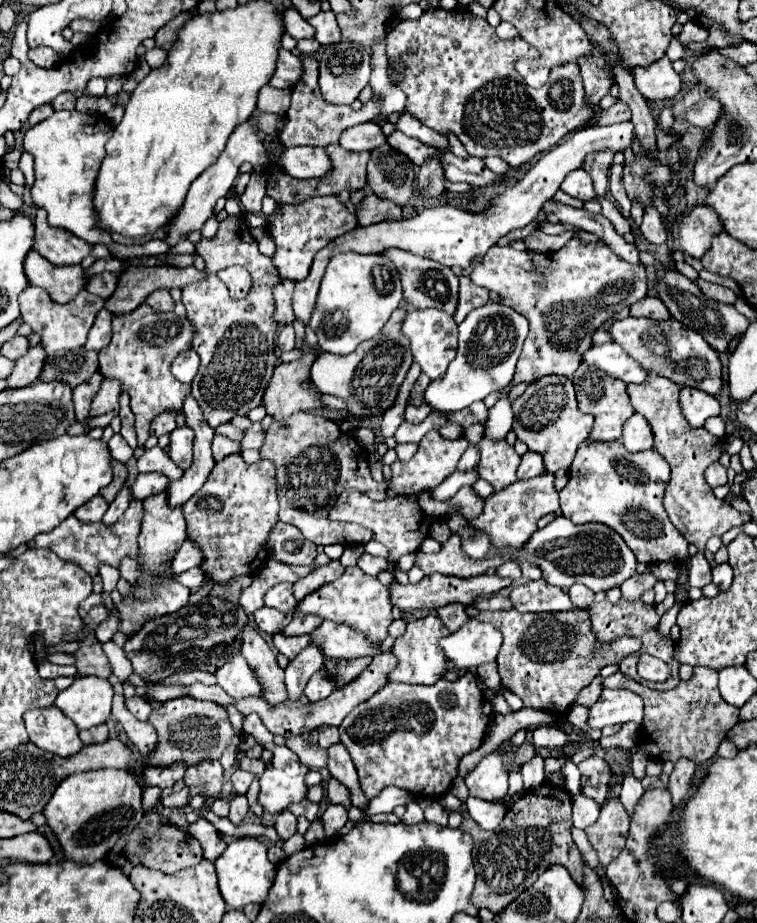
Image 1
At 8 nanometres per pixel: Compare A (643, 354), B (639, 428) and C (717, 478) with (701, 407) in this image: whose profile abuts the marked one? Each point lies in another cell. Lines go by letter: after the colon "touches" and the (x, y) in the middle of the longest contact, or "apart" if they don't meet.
A: touches (700, 389)
B: apart
C: apart

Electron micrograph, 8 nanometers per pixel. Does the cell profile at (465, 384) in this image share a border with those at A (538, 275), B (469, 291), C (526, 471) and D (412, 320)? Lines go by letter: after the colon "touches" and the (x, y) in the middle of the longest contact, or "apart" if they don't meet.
A: touches (525, 337)
B: touches (472, 310)
C: apart
D: touches (455, 355)

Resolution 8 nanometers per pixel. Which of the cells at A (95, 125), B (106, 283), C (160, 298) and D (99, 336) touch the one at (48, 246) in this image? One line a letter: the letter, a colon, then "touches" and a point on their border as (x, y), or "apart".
A: touches (62, 228)
B: apart
C: apart
D: apart

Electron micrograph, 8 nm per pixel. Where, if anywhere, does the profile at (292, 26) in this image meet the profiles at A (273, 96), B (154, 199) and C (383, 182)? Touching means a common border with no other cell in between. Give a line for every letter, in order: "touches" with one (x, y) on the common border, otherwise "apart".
A: apart
B: touches (281, 23)
C: apart

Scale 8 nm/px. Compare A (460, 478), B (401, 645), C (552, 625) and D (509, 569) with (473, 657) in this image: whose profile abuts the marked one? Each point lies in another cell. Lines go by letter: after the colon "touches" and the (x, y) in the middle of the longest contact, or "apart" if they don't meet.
A: apart
B: touches (443, 650)
C: touches (497, 630)
D: apart

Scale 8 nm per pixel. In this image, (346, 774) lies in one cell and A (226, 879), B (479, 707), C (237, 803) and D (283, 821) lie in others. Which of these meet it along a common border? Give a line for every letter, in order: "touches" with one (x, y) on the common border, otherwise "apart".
A: apart
B: touches (355, 769)
C: apart
D: apart

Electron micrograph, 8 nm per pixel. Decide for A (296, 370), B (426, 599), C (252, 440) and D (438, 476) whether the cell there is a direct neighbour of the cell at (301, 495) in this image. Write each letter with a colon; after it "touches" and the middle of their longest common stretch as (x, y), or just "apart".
A: touches (293, 413)
B: apart
C: touches (263, 441)
D: touches (386, 491)

